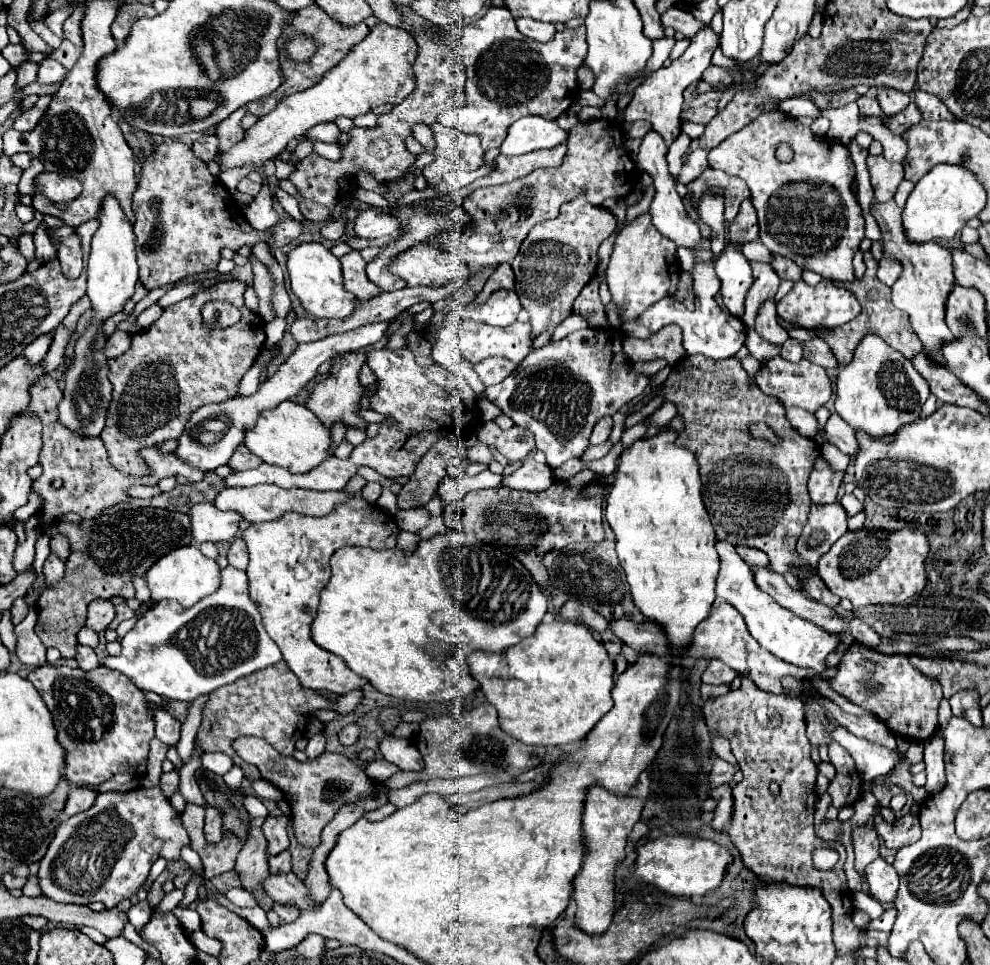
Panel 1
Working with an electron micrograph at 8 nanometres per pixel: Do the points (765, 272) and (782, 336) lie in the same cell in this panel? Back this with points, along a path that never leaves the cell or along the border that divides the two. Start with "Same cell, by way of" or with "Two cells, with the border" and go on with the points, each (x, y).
Two cells, with the border (755, 331), (755, 323), (759, 309), (764, 305), (764, 302), (766, 302), (767, 299), (776, 299)

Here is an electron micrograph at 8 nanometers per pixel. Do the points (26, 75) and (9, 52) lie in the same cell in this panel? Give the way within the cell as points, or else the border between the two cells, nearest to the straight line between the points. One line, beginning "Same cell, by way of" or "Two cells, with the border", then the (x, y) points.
Two cells, with the border (18, 68), (22, 64), (24, 64), (24, 62), (36, 62), (39, 65)

